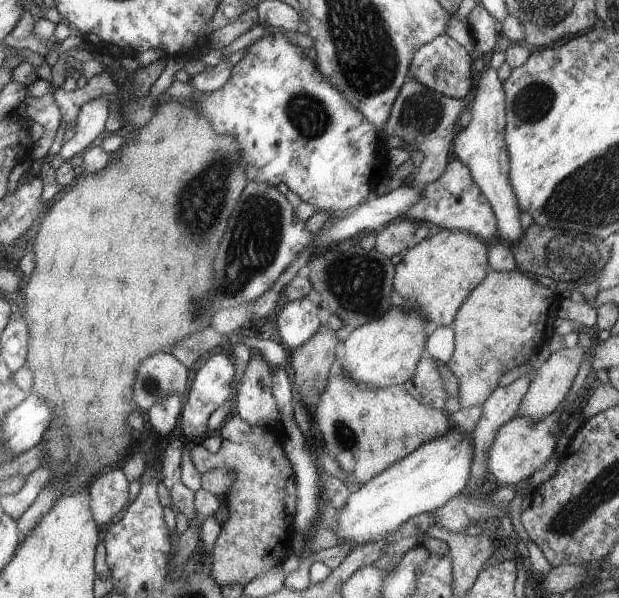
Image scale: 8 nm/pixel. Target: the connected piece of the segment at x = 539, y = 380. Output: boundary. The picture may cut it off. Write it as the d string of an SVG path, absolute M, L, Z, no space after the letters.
M562 348L553 352L543 363L537 368L535 375L531 377L531 381L520 404L517 416L525 416L539 421L541 418L547 417L551 412L567 396L568 391L578 374L580 364L585 360L587 354L584 354L580 348Z

